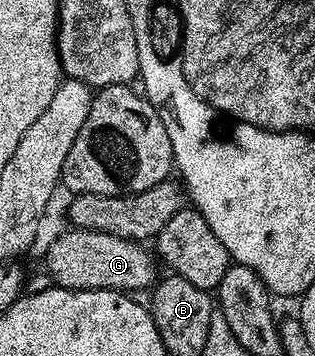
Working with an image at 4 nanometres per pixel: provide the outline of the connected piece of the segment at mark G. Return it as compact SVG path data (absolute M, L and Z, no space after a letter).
M69 229L58 235L46 251L46 267L55 284L73 291L121 291L138 293L153 288L159 278L155 256L145 251L141 242L112 237L99 231Z

